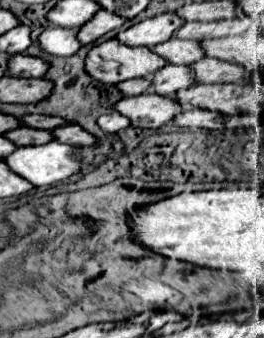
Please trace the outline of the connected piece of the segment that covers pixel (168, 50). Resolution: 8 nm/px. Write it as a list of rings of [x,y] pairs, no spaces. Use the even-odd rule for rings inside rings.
[[[169,40],[167,44],[157,44],[153,48],[159,56],[167,58],[169,64],[195,64],[201,58],[205,58],[205,50],[195,40]]]

